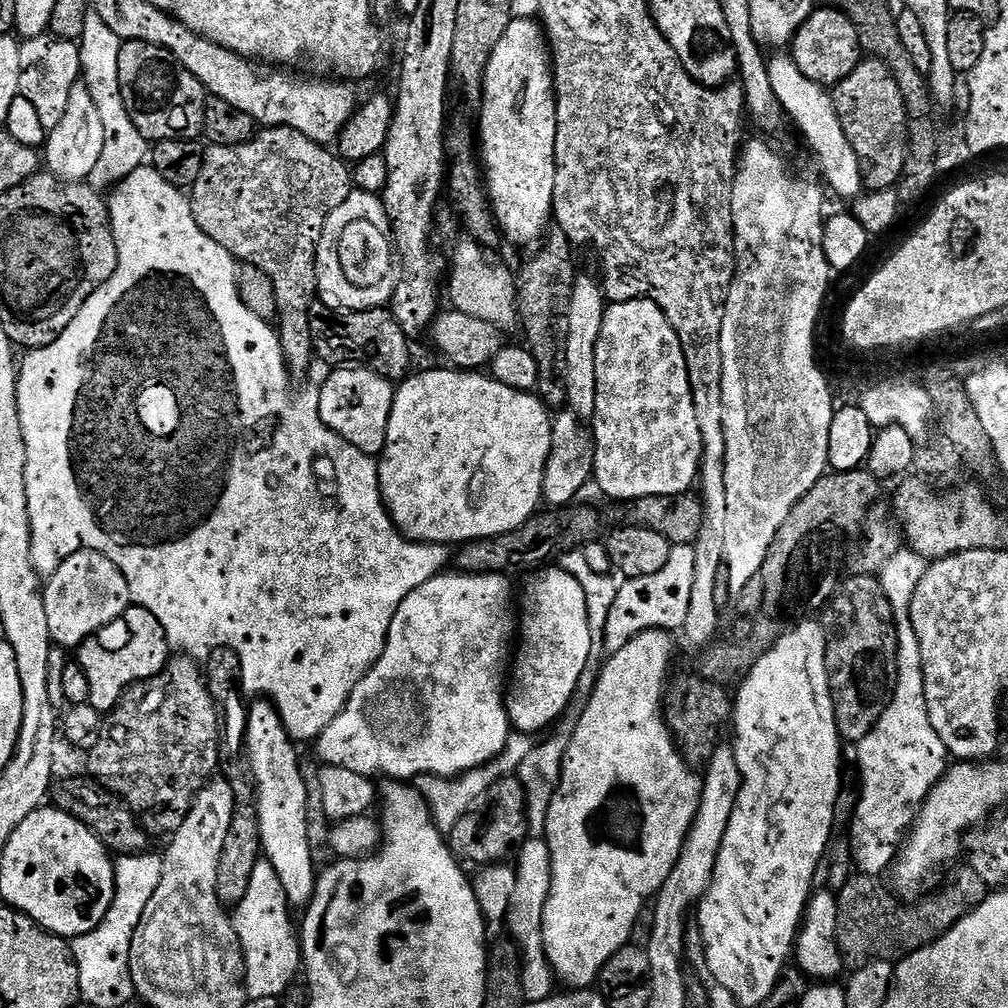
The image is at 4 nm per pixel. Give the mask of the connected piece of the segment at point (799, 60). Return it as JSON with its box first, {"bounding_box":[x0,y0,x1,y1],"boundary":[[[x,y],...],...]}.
{"bounding_box":[790,6,862,86],"boundary":[[[825,6],[817,7],[810,14],[806,23],[793,37],[790,48],[798,70],[806,78],[823,86],[841,84],[860,65],[862,59],[858,29],[852,25],[845,12]]]}

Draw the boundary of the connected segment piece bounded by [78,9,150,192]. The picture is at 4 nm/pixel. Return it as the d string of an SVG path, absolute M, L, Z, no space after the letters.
M89 9L78 43L82 84L86 86L89 101L98 110L103 130L102 155L86 182L95 191L102 192L123 181L134 170L143 167L150 152L150 144L132 123L121 96L118 54L123 41L103 23L95 10Z

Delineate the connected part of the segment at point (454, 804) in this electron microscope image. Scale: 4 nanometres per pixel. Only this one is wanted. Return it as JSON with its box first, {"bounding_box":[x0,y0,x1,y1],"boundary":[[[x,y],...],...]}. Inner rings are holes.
{"bounding_box":[414,733,535,834],"boundary":[[[511,733],[503,750],[490,763],[476,768],[473,772],[465,772],[457,778],[445,778],[436,776],[417,777],[414,784],[421,797],[427,802],[432,822],[442,834],[448,834],[454,824],[460,818],[469,813],[474,804],[487,795],[487,792],[494,782],[504,779],[507,776],[515,775],[526,760],[530,750],[535,747],[533,737],[527,733]]]}

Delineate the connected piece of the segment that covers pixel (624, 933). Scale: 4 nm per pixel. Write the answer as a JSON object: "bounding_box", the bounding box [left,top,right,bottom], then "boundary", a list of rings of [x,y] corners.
{"bounding_box":[544,631,701,990],"boundary":[[[667,631],[643,632],[635,636],[630,642],[619,645],[612,657],[603,661],[597,686],[578,726],[572,735],[572,741],[568,747],[568,753],[564,756],[564,769],[560,775],[560,785],[556,788],[554,798],[548,807],[548,816],[544,820],[544,835],[547,840],[549,852],[552,855],[552,888],[545,904],[544,914],[544,948],[548,963],[553,973],[560,976],[568,983],[567,987],[572,990],[584,990],[597,983],[601,970],[610,962],[614,953],[620,951],[629,943],[632,931],[636,928],[636,919],[640,911],[655,897],[656,893],[674,870],[679,860],[680,851],[684,840],[687,838],[691,824],[695,820],[696,811],[699,808],[701,777],[695,776],[693,769],[687,760],[680,754],[676,747],[668,725],[664,723],[662,715],[662,701],[668,676],[668,663],[672,660],[672,640]]]}

